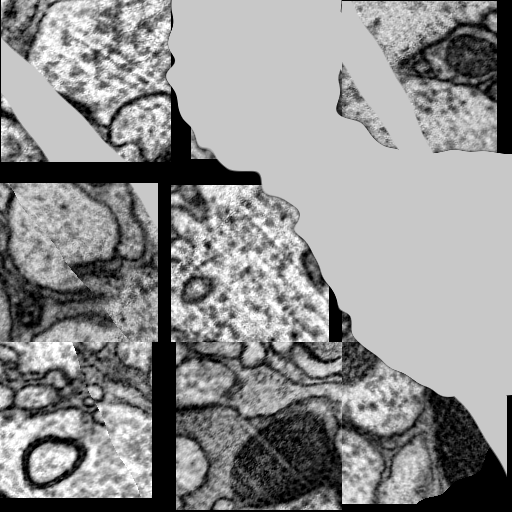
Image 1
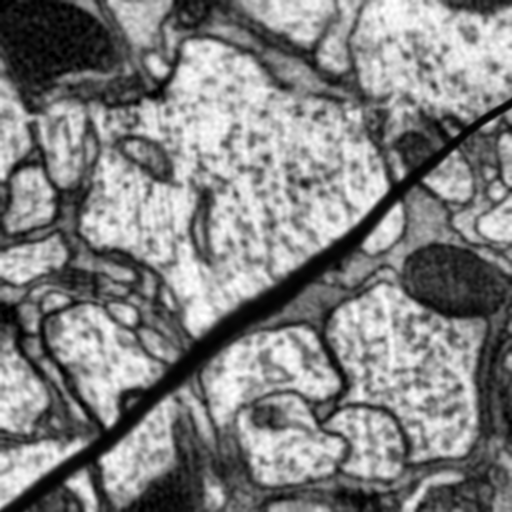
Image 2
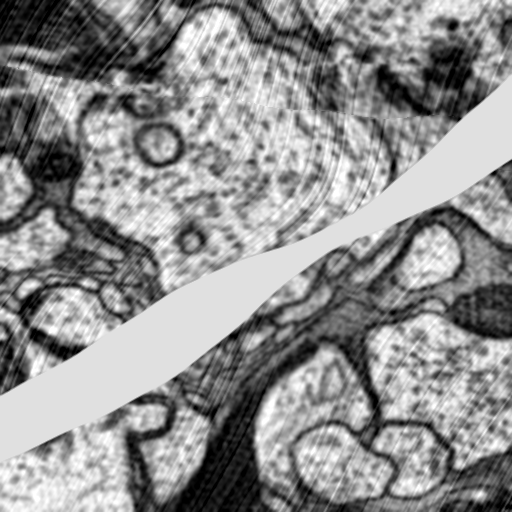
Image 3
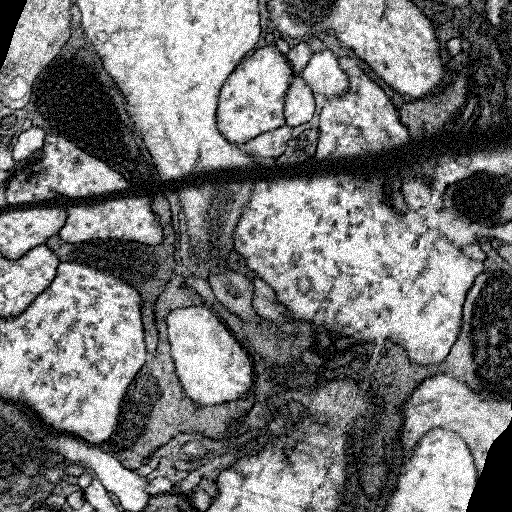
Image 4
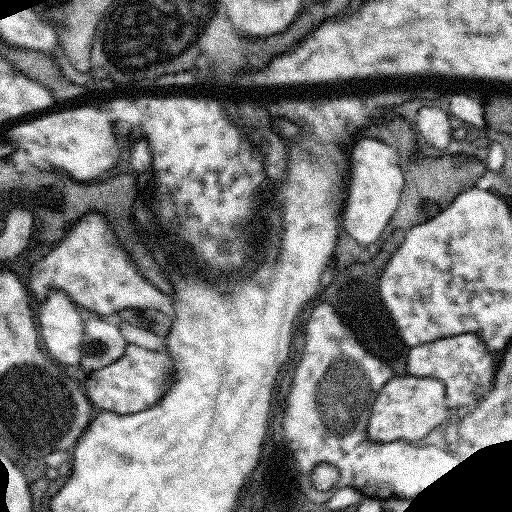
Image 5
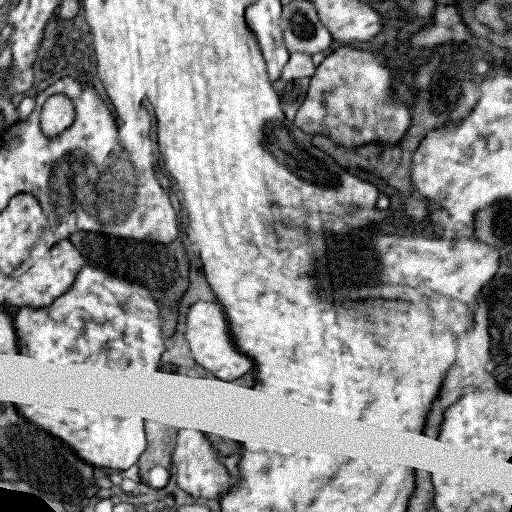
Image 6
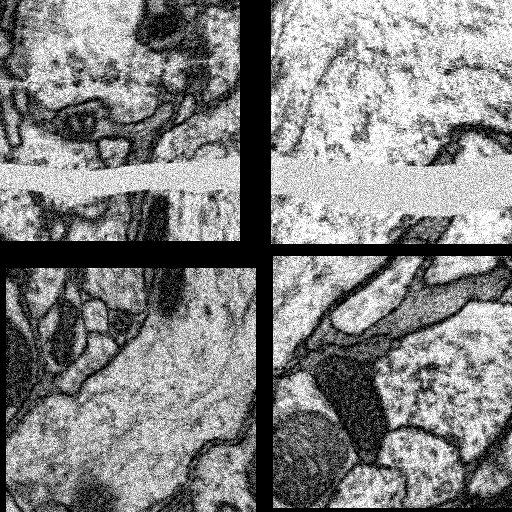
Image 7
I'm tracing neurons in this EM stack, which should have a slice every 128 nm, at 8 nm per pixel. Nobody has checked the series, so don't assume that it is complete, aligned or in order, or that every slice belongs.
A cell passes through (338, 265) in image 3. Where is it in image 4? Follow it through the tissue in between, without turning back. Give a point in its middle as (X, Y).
(262, 301)

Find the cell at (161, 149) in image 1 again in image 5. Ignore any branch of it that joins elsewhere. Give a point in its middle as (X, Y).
(463, 362)

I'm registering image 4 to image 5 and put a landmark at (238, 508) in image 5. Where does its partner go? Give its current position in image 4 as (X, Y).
(95, 66)

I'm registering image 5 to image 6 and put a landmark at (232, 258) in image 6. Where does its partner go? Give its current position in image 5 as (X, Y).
(301, 252)

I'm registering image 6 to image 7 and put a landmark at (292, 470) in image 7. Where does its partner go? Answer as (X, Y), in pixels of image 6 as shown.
(73, 188)

